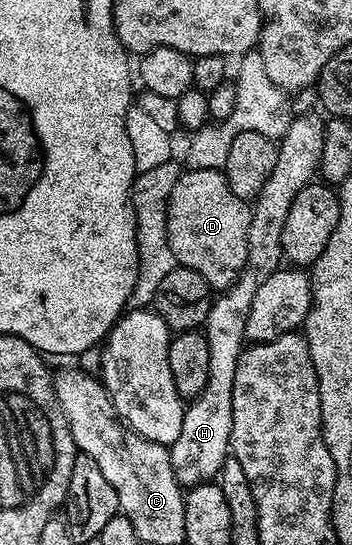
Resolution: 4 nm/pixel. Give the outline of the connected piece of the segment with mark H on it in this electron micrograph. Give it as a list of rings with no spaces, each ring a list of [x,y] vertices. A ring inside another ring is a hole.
[[[318,112],[292,116],[282,140],[278,142],[277,163],[265,187],[254,198],[247,240],[247,262],[238,279],[212,300],[205,322],[205,336],[209,343],[209,379],[205,391],[184,408],[181,435],[169,447],[175,478],[180,485],[190,487],[218,478],[231,447],[233,431],[233,379],[237,379],[237,363],[245,348],[245,323],[253,307],[257,287],[269,279],[284,260],[281,231],[289,207],[297,199],[297,191],[316,180],[321,163],[321,147],[325,143],[325,121]],[[219,297],[219,298],[218,298]]]

